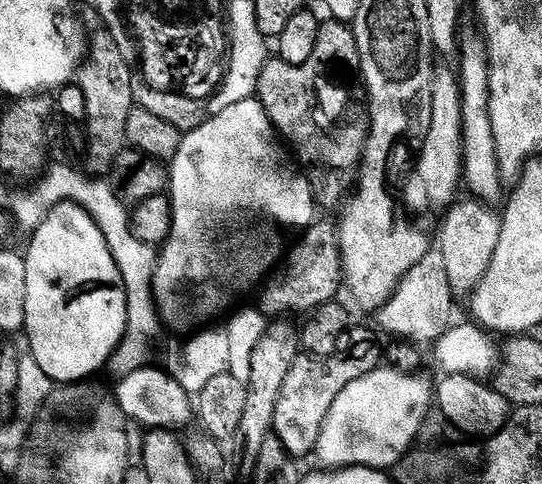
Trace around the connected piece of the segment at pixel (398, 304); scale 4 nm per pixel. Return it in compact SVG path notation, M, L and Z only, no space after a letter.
M430 248L426 256L422 256L422 260L418 260L418 264L414 264L414 268L410 268L410 272L402 276L400 282L392 289L390 297L380 303L374 314L377 322L375 325L381 331L384 329L386 333L392 334L388 336L395 336L397 339L407 340L413 344L421 344L420 342L431 344L438 336L442 336L442 332L446 332L449 326L453 325L452 294L454 294L454 287L446 276L446 263L442 260L442 252L439 248Z

